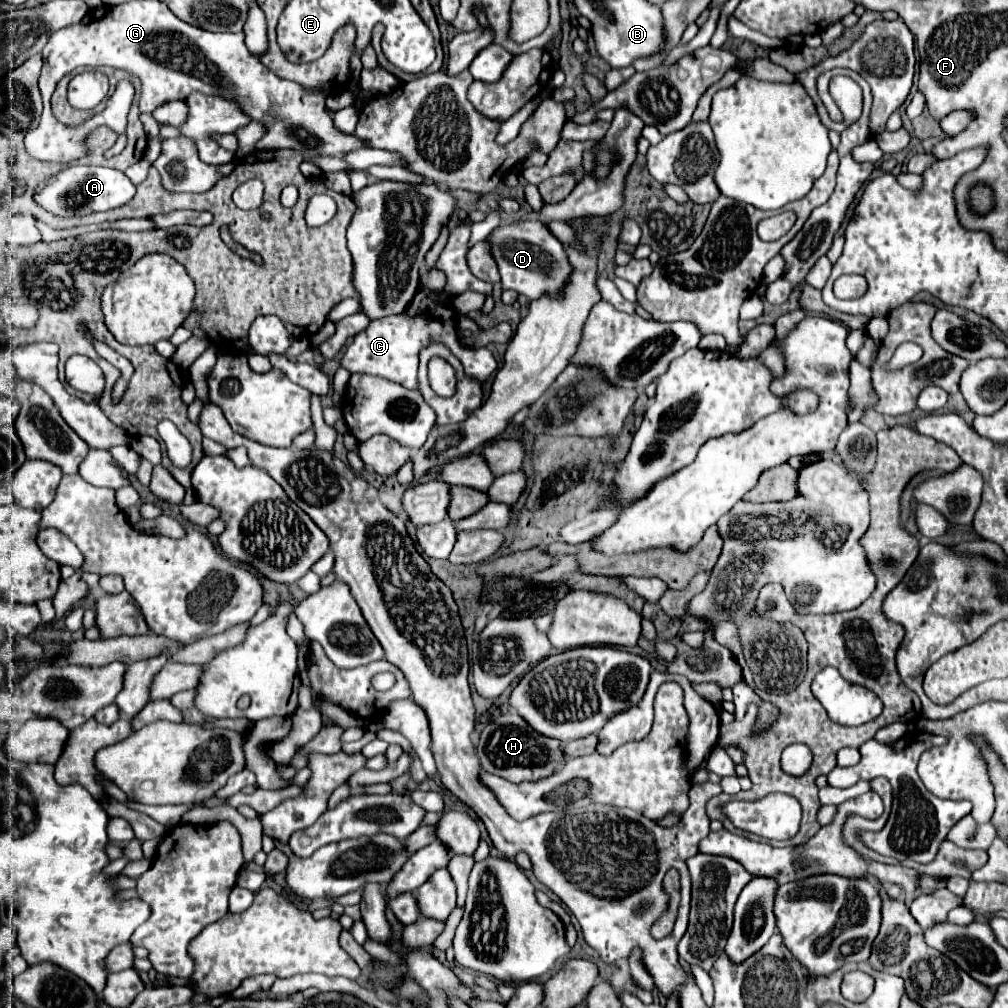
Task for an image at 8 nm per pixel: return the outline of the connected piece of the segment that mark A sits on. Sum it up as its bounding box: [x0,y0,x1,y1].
[35,167,135,217]

